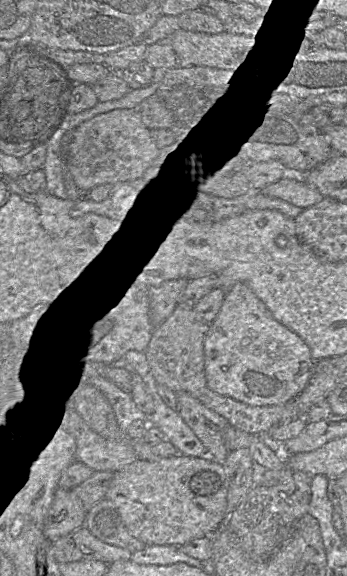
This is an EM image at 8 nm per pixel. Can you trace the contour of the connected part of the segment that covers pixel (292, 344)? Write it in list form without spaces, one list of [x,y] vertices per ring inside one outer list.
[[[236,283],[225,292],[222,306],[209,324],[203,348],[208,388],[218,395],[253,407],[283,405],[293,400],[305,389],[315,367],[308,345],[275,320],[264,303],[244,283]]]

